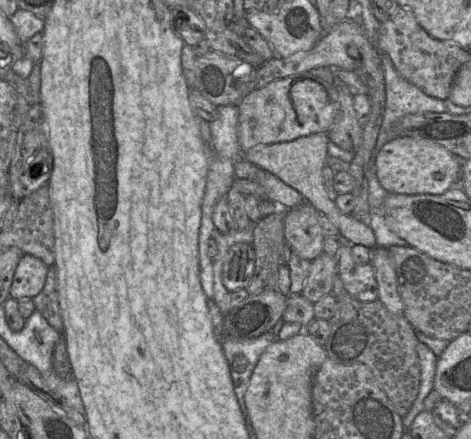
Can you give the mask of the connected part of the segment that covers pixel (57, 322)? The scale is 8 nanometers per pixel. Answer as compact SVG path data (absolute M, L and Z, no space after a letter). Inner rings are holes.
M54 265L49 267L45 285L41 292L33 298L33 302L36 310L56 331L62 334L64 323L57 291L57 270Z

